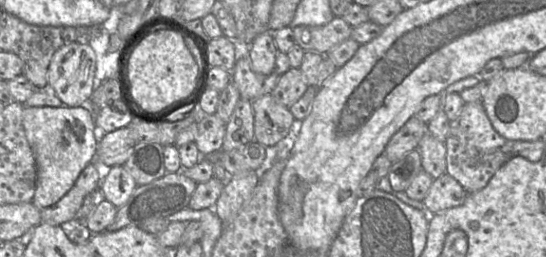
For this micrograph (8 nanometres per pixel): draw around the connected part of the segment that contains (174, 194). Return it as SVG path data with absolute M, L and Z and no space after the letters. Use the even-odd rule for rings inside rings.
M183 170L168 173L145 185L137 185L128 201L117 209L114 221L107 227L108 231L117 231L129 225L139 225L150 218L167 218L188 207L197 182L187 177Z

